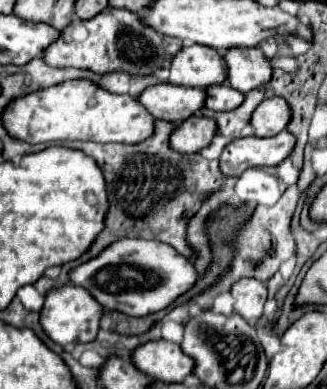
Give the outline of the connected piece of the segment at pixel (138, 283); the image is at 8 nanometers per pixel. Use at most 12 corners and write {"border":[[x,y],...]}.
{"border":[[123,238],[71,270],[105,310],[135,318],[191,290],[195,266]]}

